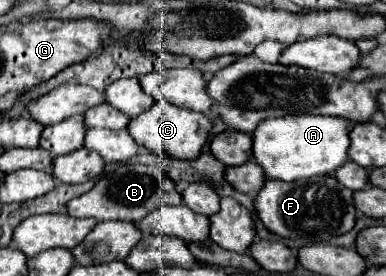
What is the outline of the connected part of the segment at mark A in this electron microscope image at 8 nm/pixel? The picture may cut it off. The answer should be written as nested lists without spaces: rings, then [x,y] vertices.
[[[288,115],[288,117],[278,117],[278,119],[268,119],[268,121],[262,121],[258,127],[256,127],[256,133],[254,133],[254,147],[252,147],[252,153],[254,153],[254,161],[264,169],[266,177],[268,179],[280,179],[280,181],[298,181],[298,179],[304,179],[304,177],[316,177],[316,175],[332,175],[336,173],[338,167],[342,167],[346,161],[348,161],[348,149],[350,149],[350,137],[348,133],[352,131],[354,123],[350,119],[344,119],[344,117],[328,117],[328,115]]]

